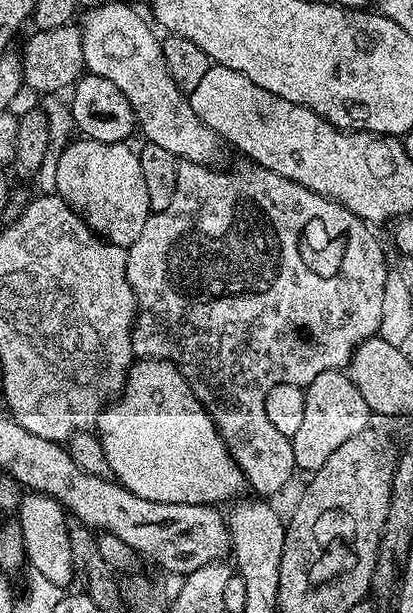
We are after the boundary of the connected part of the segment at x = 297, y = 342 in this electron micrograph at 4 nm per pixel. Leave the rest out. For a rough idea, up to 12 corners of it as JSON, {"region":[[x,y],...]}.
{"region":[[180,161],[126,247],[131,345],[172,362],[246,485],[297,467],[273,384],[378,335],[349,208]]}

